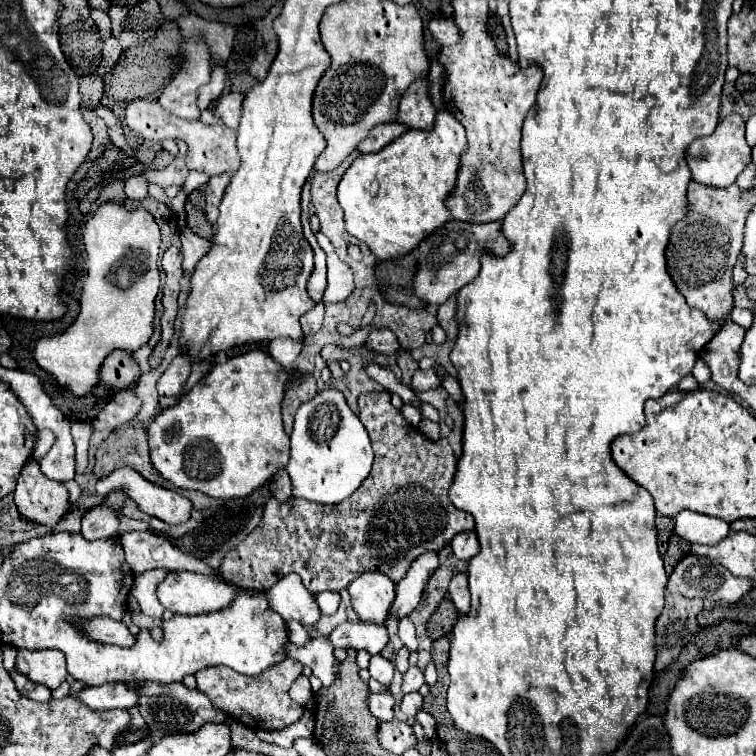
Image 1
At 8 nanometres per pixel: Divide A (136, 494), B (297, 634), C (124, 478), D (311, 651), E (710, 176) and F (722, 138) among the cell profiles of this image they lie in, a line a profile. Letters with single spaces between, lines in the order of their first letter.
A C
B
D
E F

